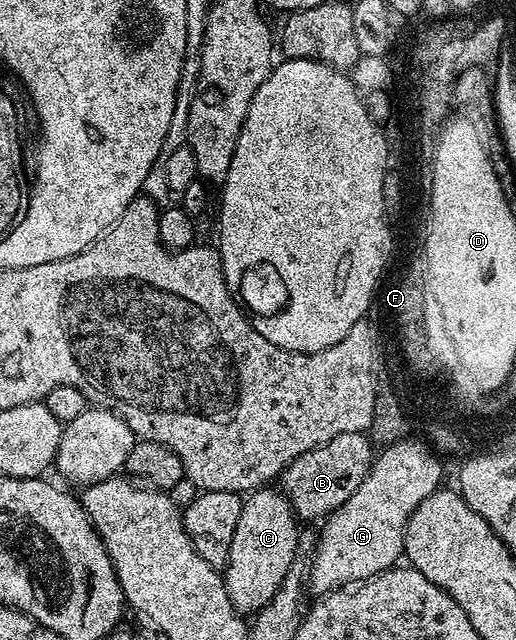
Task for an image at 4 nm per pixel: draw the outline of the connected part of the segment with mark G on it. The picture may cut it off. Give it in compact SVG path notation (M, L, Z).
M399 438L395 446L385 449L382 460L371 466L361 486L357 486L357 490L346 502L326 517L327 525L324 526L323 533L318 533L314 553L309 560L309 584L312 589L316 588L316 593L326 594L369 580L400 563L403 544L393 542L403 542L405 530L401 530L401 524L407 524L403 521L403 514L412 515L413 510L417 510L417 506L421 506L421 502L429 498L429 494L440 491L442 484L439 483L443 480L443 464L438 460L439 456L430 448L431 453L426 448L428 445L420 440Z

